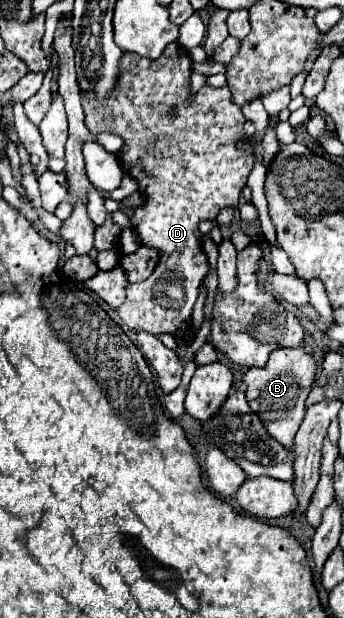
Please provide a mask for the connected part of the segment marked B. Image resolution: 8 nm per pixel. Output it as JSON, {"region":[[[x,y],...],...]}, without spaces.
{"region":[[[277,348],[269,356],[267,366],[249,368],[243,376],[247,384],[247,402],[261,418],[267,432],[283,446],[291,448],[297,428],[301,426],[301,418],[305,416],[305,398],[311,390],[315,376],[315,360],[303,348]]]}

